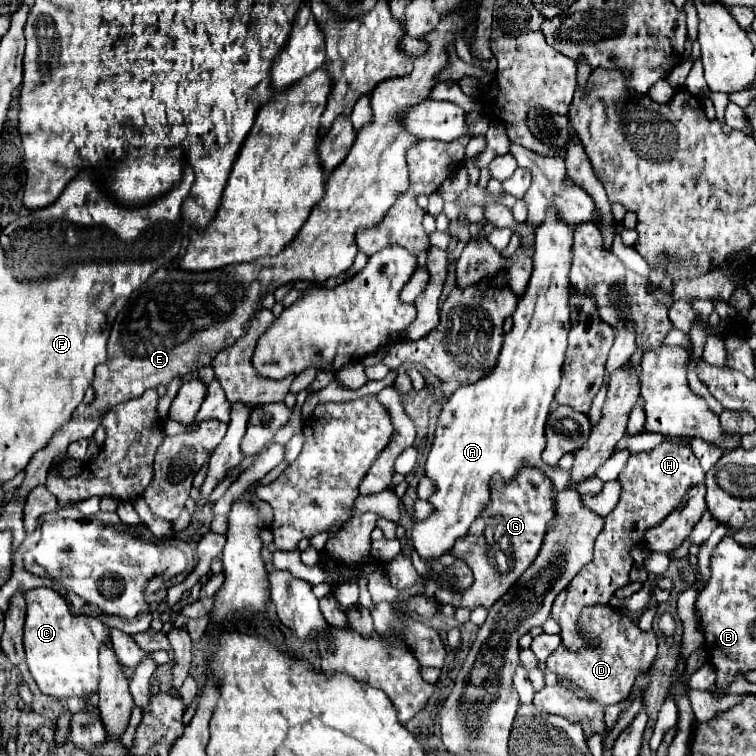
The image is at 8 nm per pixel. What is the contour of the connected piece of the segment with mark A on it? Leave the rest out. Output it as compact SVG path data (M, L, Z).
M552 205L546 209L544 223L536 227L534 233L534 271L512 313L514 325L504 335L496 365L480 381L456 389L438 417L434 443L426 461L426 477L436 483L436 493L430 497L436 511L412 529L414 549L426 561L444 555L454 541L470 529L472 521L490 499L488 481L494 475L510 479L522 465L532 465L550 477L556 491L564 491L572 483L570 471L544 465L540 453L544 449L544 423L560 385L568 349L568 275L572 265L574 225L562 221L558 207Z

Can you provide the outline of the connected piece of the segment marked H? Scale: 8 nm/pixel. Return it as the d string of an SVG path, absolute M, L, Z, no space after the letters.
M682 437L680 443L662 441L650 451L632 453L618 477L622 485L620 501L616 509L604 517L604 529L594 543L594 559L568 583L568 587L556 597L550 617L560 625L560 637L566 649L578 653L580 647L588 647L588 639L580 633L580 613L584 607L610 605L614 593L630 583L630 571L634 559L630 551L644 541L644 531L658 527L674 509L680 507L686 491L704 483L704 471L690 449L690 439Z

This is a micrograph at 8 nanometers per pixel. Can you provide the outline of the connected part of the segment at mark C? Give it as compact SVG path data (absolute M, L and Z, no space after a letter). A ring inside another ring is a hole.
M48 587L26 591L26 603L24 649L28 669L40 691L54 699L90 697L98 693L98 653L100 647L110 641L110 629L96 617L72 615L68 603Z

